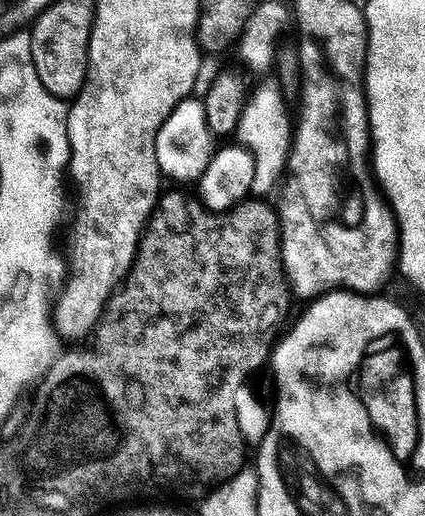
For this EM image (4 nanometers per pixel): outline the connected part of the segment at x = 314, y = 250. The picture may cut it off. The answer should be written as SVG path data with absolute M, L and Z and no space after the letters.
M361 96L359 111L351 115L351 119L341 127L341 157L331 157L331 149L327 155L327 145L331 147L331 129L325 129L319 119L305 119L301 131L293 131L290 141L290 151L287 152L285 174L277 187L279 193L279 205L277 203L277 216L279 222L279 258L283 260L283 274L287 276L287 285L292 292L295 291L303 298L310 301L318 296L326 295L328 291L354 291L356 293L375 293L387 278L391 271L396 270L397 256L399 253L399 225L395 221L395 213L391 210L382 190L377 186L373 178L372 168L369 166L369 124L367 122L367 97Z

